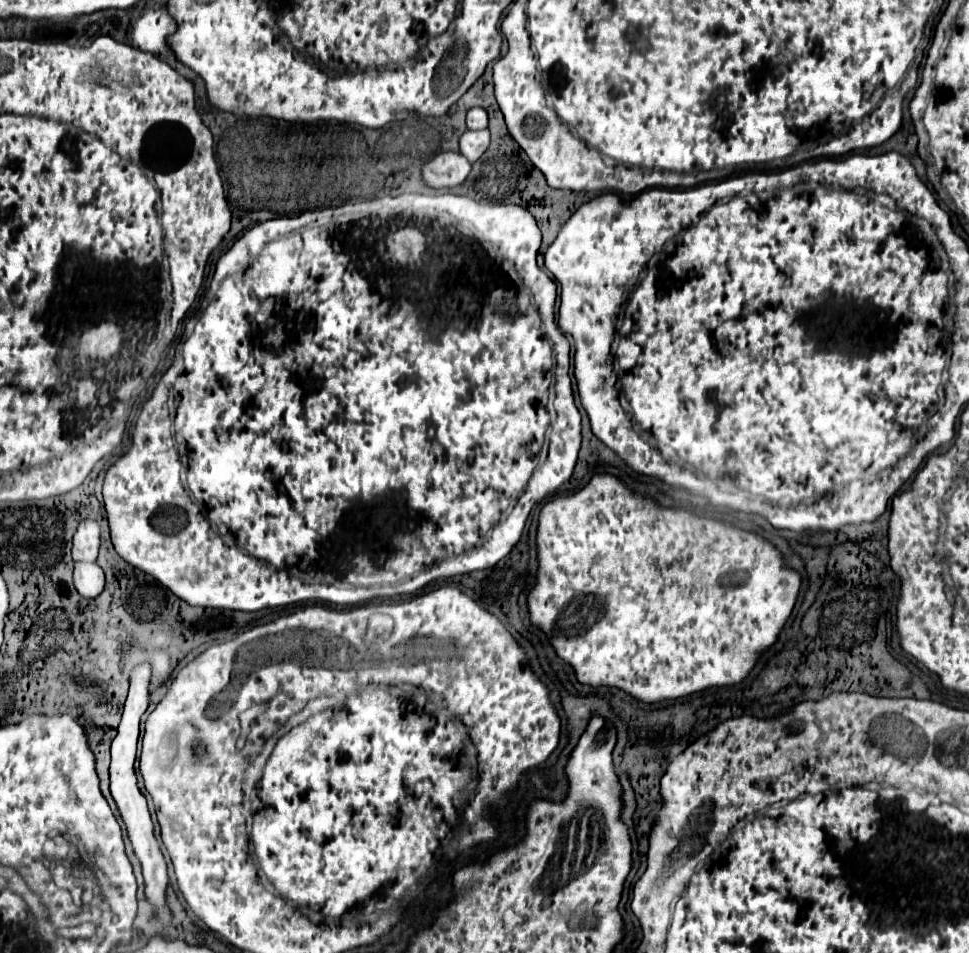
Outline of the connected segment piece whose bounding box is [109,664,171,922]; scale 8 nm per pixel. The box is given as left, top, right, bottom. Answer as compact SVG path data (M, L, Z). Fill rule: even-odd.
M139 664L133 674L131 674L131 688L129 688L129 696L125 702L125 710L123 710L123 718L121 724L117 728L117 736L111 742L111 794L117 802L117 808L125 820L127 832L129 832L129 840L133 844L135 854L141 860L143 866L143 878L145 878L145 894L151 900L151 904L157 910L157 916L163 918L165 922L169 922L169 910L165 906L165 888L167 888L167 864L165 858L159 850L159 844L155 840L153 834L153 822L149 818L149 810L147 810L147 798L141 794L139 786L137 786L137 774L135 774L135 758L137 758L137 738L139 738L139 720L141 714L147 710L149 704L149 678L151 678L151 668L149 664Z

